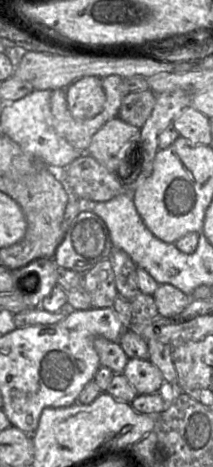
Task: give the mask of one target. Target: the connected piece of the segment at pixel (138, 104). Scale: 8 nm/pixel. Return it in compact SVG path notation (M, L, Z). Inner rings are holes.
M150 89L128 93L122 100L118 118L140 129L149 118L156 97L157 95Z

